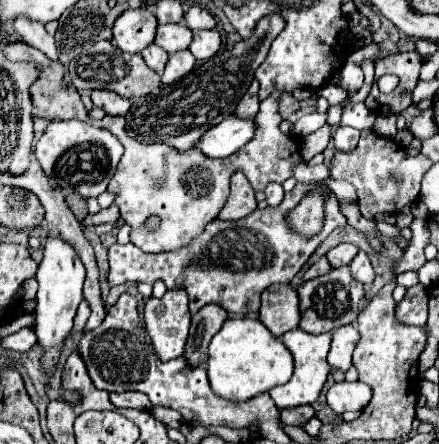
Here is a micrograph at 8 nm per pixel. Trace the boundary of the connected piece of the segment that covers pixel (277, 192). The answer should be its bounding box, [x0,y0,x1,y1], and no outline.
[265,184,283,206]

